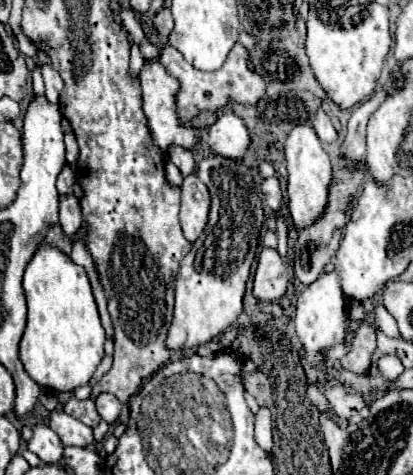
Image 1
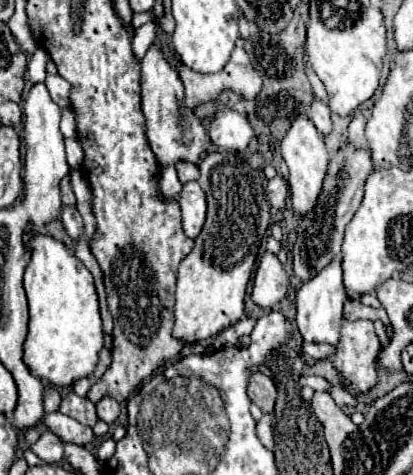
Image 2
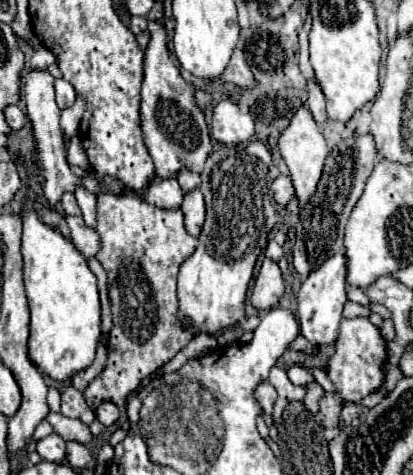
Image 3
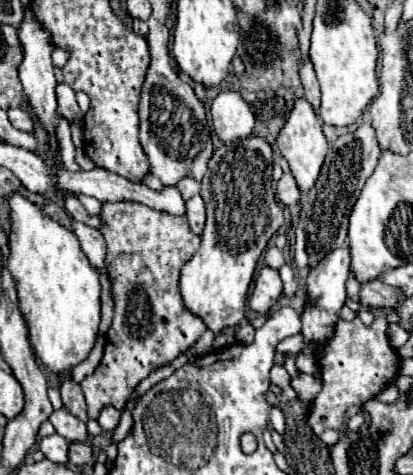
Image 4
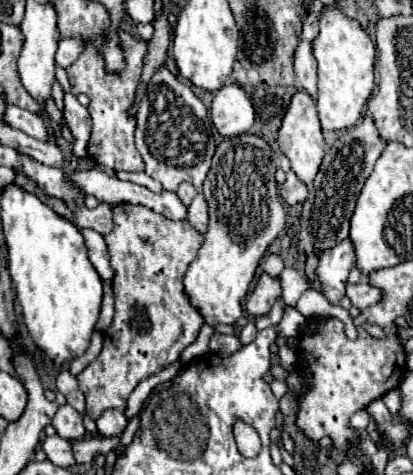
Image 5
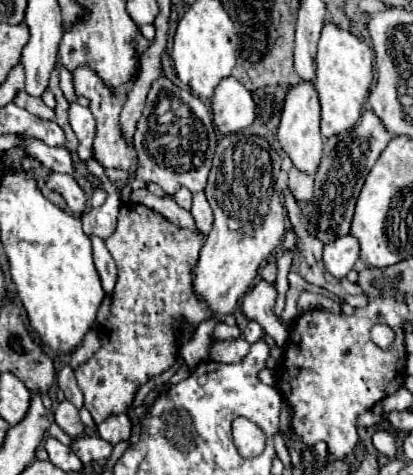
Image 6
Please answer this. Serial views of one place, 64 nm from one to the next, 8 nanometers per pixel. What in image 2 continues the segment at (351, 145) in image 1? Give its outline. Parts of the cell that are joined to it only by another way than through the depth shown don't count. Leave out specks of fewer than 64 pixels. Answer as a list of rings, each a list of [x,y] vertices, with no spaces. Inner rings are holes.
[[[358,116],[358,118],[354,118],[354,120],[350,122],[350,126],[348,126],[348,138],[350,138],[350,142],[352,142],[354,146],[358,146],[358,148],[362,148],[362,146],[366,144],[366,138],[364,138],[364,120],[362,120],[362,116]]]

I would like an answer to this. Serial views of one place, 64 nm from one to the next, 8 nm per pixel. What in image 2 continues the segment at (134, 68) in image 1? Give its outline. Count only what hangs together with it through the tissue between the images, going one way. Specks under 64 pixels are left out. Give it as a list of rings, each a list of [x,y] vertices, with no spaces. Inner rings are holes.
[[[148,22],[148,24],[140,26],[140,28],[134,32],[134,36],[132,36],[132,48],[134,48],[138,60],[146,54],[146,50],[148,50],[150,44],[154,42],[154,38],[156,38],[156,22]]]

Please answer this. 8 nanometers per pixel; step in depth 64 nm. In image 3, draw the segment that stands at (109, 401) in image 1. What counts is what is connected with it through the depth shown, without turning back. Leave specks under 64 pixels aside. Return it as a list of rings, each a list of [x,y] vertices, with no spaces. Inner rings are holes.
[[[104,402],[100,404],[100,408],[96,410],[96,418],[104,424],[104,426],[112,426],[118,420],[118,408],[112,402]]]

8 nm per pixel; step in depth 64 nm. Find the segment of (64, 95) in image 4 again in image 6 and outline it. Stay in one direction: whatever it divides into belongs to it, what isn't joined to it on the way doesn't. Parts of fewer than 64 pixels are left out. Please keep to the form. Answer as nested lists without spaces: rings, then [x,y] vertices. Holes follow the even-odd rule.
[[[70,104],[70,124],[74,128],[74,134],[80,142],[78,146],[78,156],[80,160],[94,158],[94,138],[96,138],[96,120],[90,112],[90,108],[84,108],[80,104]]]

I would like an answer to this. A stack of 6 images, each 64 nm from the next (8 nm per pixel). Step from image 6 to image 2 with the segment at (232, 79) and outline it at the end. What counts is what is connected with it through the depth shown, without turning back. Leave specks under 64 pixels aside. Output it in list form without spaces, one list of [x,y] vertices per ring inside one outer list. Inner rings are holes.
[[[228,108],[226,112],[216,114],[216,118],[210,124],[208,134],[210,134],[212,144],[216,144],[218,148],[244,150],[248,142],[252,140],[254,130],[244,114]]]

